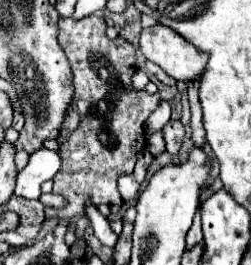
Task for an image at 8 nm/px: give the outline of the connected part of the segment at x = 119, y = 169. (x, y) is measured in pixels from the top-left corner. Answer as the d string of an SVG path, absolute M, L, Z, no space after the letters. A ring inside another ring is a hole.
M88 16L82 20L60 20L58 22L58 40L60 46L70 60L72 74L74 74L74 104L70 106L70 114L62 126L58 144L62 146L58 150L62 158L62 168L54 176L54 190L56 194L62 194L68 198L68 206L64 210L54 210L46 208L48 218L74 218L74 216L84 216L84 202L86 198L92 198L96 204L120 204L120 192L118 192L118 176L132 172L136 164L136 154L146 148L146 134L144 134L144 122L146 118L156 110L160 96L158 94L148 94L144 90L134 90L132 88L132 76L136 72L136 48L124 38L110 40L106 36L106 22L98 16Z

